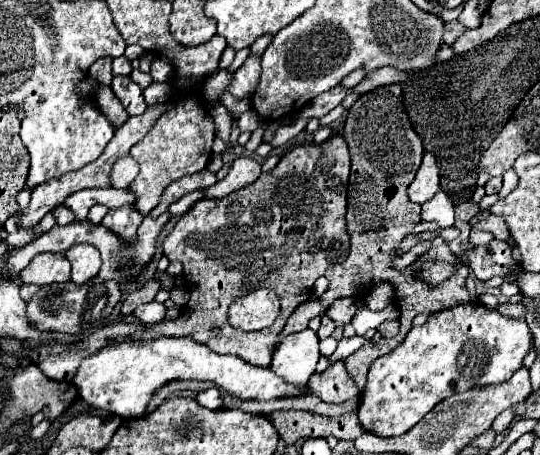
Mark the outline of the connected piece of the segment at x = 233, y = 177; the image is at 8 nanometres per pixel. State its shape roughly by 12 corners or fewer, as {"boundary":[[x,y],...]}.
{"boundary":[[239,157],[223,181],[207,187],[207,197],[219,199],[253,183],[261,165]]}

